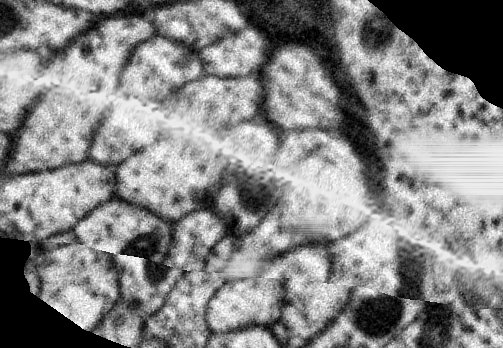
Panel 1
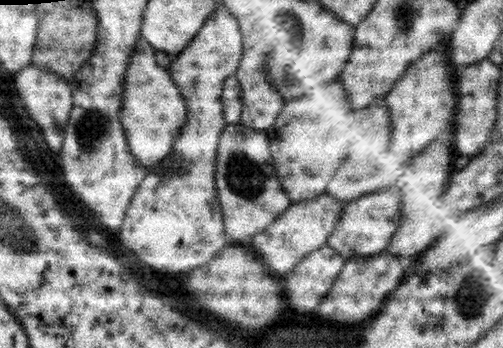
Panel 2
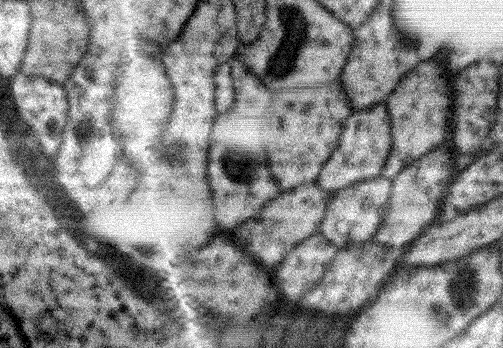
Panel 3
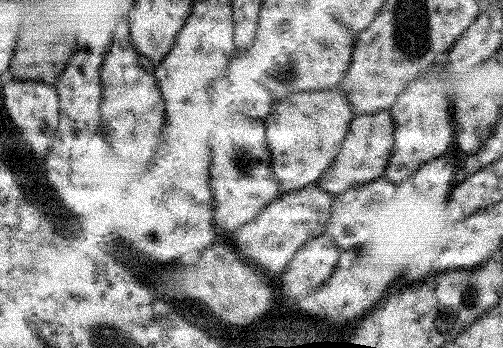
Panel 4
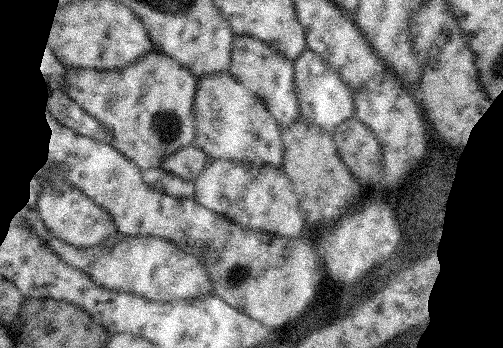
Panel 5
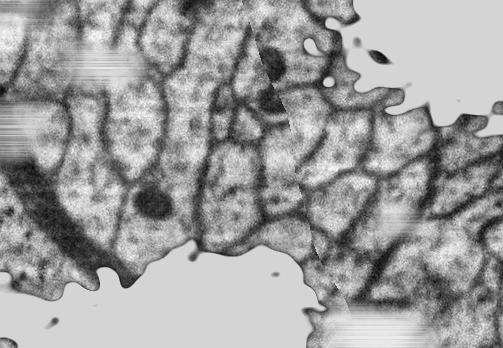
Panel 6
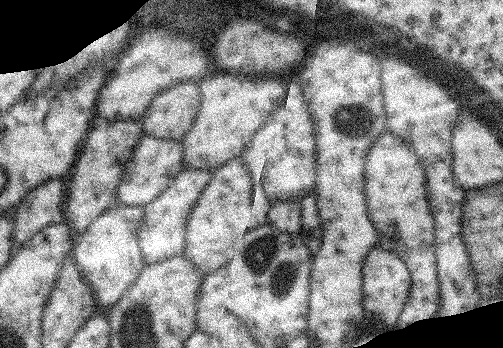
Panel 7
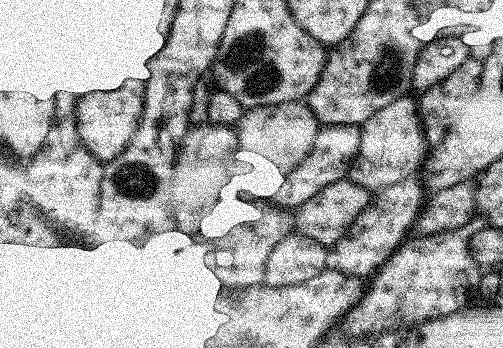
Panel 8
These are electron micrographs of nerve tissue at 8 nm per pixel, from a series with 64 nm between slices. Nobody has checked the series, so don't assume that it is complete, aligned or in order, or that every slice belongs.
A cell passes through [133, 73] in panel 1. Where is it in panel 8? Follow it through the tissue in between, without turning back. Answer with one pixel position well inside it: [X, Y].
[324, 218]

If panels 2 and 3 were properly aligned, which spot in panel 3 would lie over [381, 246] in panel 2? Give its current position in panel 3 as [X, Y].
[375, 234]

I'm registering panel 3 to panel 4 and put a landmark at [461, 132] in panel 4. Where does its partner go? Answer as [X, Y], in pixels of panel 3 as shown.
[454, 131]

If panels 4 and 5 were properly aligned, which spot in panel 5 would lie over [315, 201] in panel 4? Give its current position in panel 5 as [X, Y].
[299, 128]

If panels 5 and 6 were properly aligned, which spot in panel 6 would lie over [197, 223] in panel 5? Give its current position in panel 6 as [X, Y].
[194, 150]

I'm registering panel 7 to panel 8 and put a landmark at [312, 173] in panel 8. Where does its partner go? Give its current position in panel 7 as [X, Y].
[181, 201]

